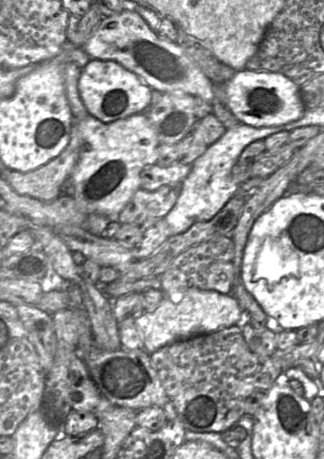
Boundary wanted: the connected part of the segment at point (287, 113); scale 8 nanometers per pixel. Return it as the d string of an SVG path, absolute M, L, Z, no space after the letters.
M243 69L224 84L230 111L241 124L260 128L284 125L300 119L306 110L300 87L283 74Z

